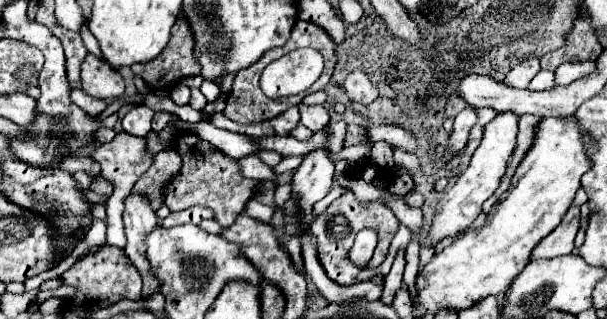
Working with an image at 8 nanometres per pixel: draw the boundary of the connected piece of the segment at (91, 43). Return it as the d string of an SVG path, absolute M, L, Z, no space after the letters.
M84 28L84 32L80 32L80 36L82 36L82 40L84 40L84 46L86 46L90 52L94 52L98 58L103 59L102 52L100 52L100 46L98 46L96 38L88 32L88 28Z

